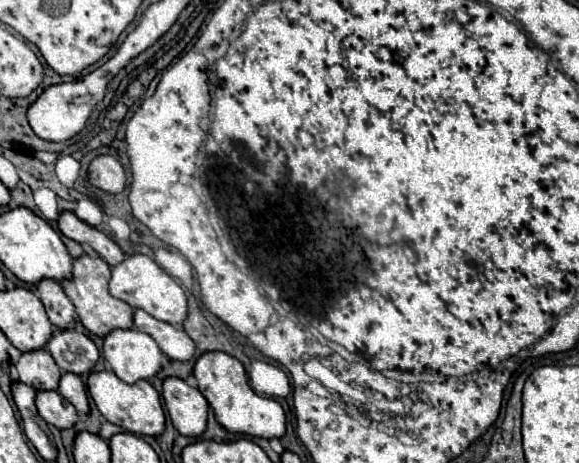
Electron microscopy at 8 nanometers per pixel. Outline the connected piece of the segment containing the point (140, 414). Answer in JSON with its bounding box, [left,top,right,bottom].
[87,371,165,437]

